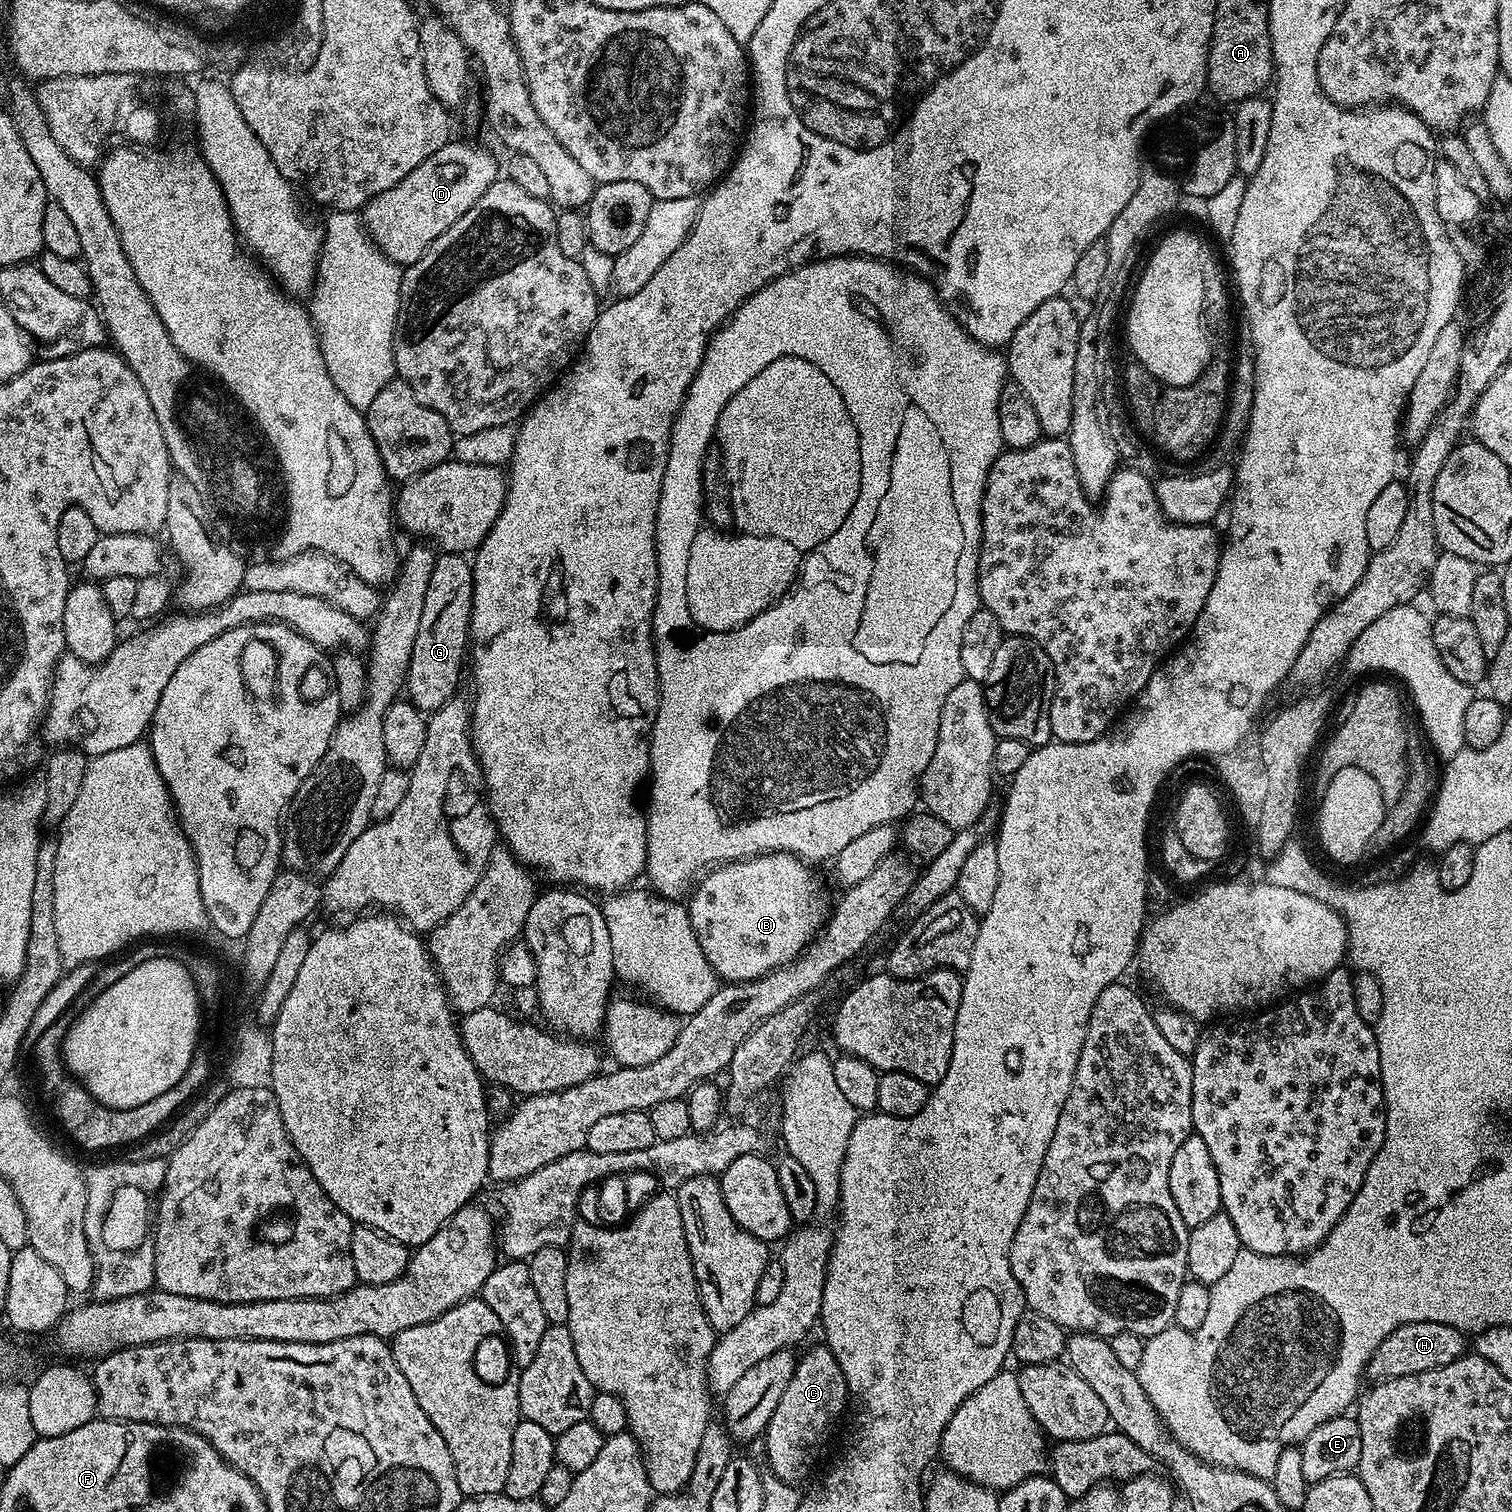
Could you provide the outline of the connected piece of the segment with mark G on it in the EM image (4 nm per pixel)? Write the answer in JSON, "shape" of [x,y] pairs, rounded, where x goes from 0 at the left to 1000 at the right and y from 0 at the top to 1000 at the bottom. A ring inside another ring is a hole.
{"shape":[[[291,365],[287,372],[287,380],[284,380],[284,388],[282,390],[282,398],[279,398],[279,411],[276,411],[276,419],[274,422],[274,427],[270,438],[270,446],[269,448],[269,460],[274,468],[277,468],[281,472],[289,471],[289,470],[302,460],[302,454],[304,452],[304,444],[308,442],[308,432],[310,431],[310,413],[312,411],[312,374],[309,367],[304,365]]]}

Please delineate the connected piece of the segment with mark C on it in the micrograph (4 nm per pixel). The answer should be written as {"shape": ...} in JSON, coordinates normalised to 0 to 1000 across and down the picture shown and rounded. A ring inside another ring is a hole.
{"shape":[[[546,890],[537,892],[527,899],[526,905],[522,911],[522,917],[515,927],[515,933],[509,938],[504,950],[505,958],[508,960],[510,974],[521,981],[526,981],[534,976],[534,973],[542,964],[542,958],[550,950],[553,938],[558,934],[558,928],[562,928],[560,911],[554,898]]]}

